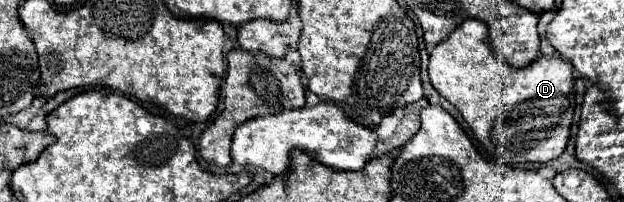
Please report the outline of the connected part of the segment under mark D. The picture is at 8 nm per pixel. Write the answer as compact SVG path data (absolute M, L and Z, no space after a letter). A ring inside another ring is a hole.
M480 19L462 21L440 45L430 51L428 75L432 87L448 99L474 131L484 149L504 163L546 163L564 153L576 109L574 67L566 57L536 57L526 67L510 67L488 37L488 25Z

